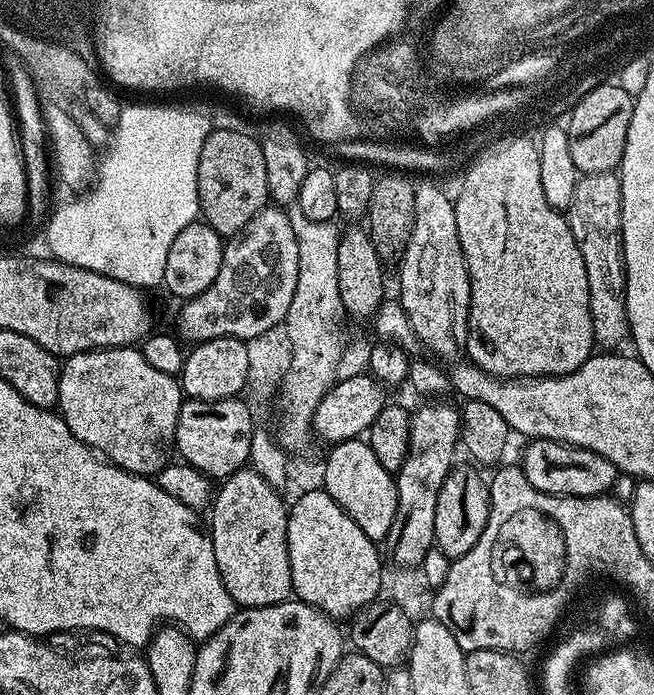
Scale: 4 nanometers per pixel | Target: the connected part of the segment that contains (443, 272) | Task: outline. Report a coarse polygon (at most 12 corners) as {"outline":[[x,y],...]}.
{"outline":[[416,184],[399,304],[447,362],[467,347],[456,205]]}

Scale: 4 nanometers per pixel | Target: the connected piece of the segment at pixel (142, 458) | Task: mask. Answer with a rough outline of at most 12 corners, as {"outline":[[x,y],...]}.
{"outline":[[136,346],[60,370],[74,438],[136,476],[169,463],[177,377]]}

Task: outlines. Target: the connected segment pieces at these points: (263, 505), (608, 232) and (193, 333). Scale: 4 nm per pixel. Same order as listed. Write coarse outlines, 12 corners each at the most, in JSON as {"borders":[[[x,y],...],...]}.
{"borders":[[[251,466],[217,488],[218,574],[245,609],[293,593],[289,505]],[[581,175],[566,219],[586,262],[592,339],[629,339],[622,186]],[[265,206],[183,301],[185,341],[247,342],[285,323],[299,270],[285,209]]]}

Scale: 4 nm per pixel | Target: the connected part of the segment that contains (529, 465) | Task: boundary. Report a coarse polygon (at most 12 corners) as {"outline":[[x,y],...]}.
{"outline":[[532,440],[526,478],[551,496],[603,496],[614,462],[557,440]]}

